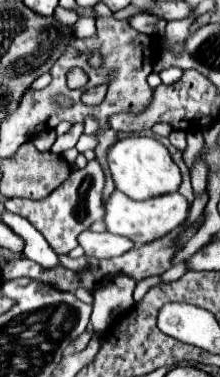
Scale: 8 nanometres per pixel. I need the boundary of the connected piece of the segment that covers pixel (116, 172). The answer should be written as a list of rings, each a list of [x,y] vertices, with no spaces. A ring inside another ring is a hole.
[[[133,135],[133,137],[119,139],[117,143],[109,147],[107,161],[109,161],[115,187],[133,199],[149,199],[149,197],[165,195],[165,193],[173,193],[181,185],[179,167],[171,159],[165,145],[153,137]]]

